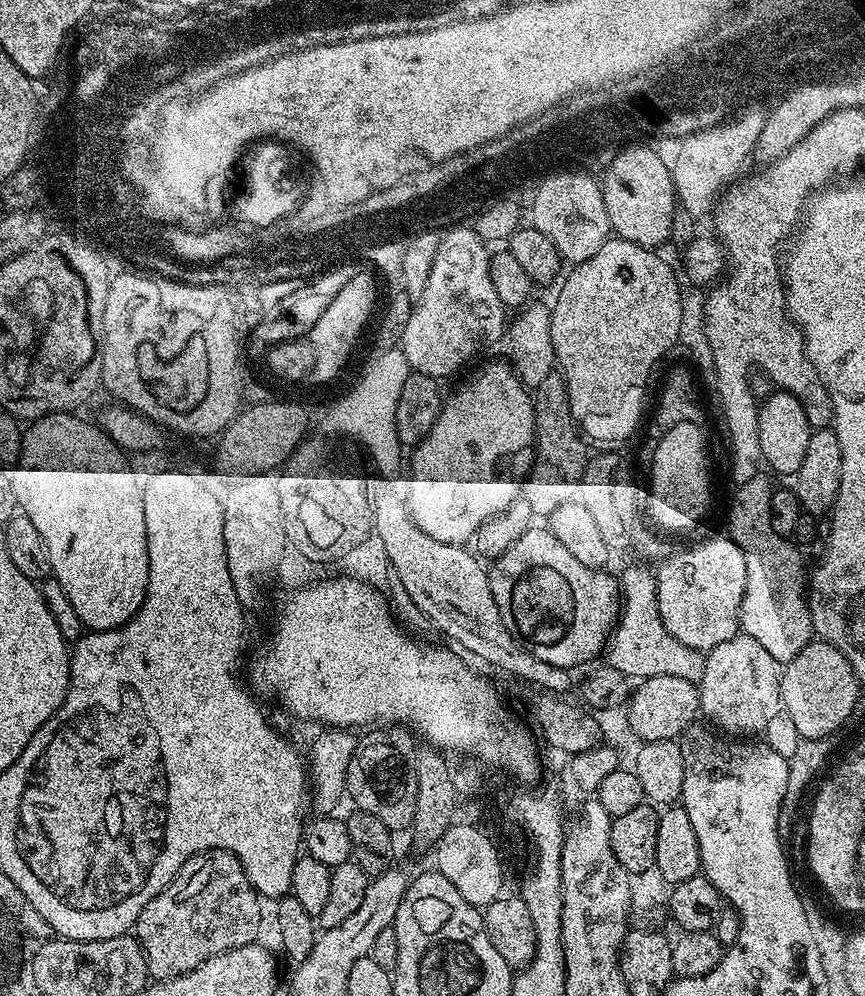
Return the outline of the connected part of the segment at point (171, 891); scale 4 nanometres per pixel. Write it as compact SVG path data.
M212 848L190 857L180 867L179 874L156 897L146 902L142 914L136 919L134 935L138 940L144 940L144 953L152 963L152 971L158 974L158 980L166 980L194 970L218 954L257 943L261 903L262 897L252 887L250 878L246 878L240 857L226 848Z

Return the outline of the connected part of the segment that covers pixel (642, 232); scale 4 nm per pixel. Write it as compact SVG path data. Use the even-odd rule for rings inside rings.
M647 151L624 153L613 165L603 189L606 214L612 223L612 232L619 239L638 242L638 246L653 250L667 242L678 213L678 201L672 169L660 152L655 155Z

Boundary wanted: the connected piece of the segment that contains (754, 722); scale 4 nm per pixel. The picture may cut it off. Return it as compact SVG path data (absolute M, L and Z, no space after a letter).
M737 633L734 638L727 639L721 645L711 649L704 659L702 678L698 682L700 689L700 712L706 716L715 729L730 736L748 738L752 733L759 735L767 723L780 711L781 702L781 671L782 665L761 646L755 638L744 633Z

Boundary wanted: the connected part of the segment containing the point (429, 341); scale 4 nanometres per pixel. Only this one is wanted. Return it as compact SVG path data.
M457 226L443 233L430 278L399 339L412 372L437 378L452 376L471 356L505 339L506 309L490 282L489 257L489 245L471 227Z

